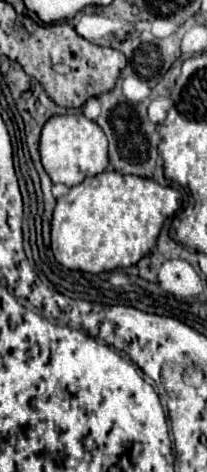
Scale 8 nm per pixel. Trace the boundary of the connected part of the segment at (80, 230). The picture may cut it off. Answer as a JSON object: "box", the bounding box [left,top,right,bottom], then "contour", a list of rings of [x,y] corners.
{"box":[52,172,182,274],"contour":[[[118,172],[86,178],[56,202],[52,216],[54,258],[70,270],[92,274],[132,266],[150,252],[164,220],[174,216],[180,206],[182,196],[178,190],[160,186],[150,178],[122,176]]]}

